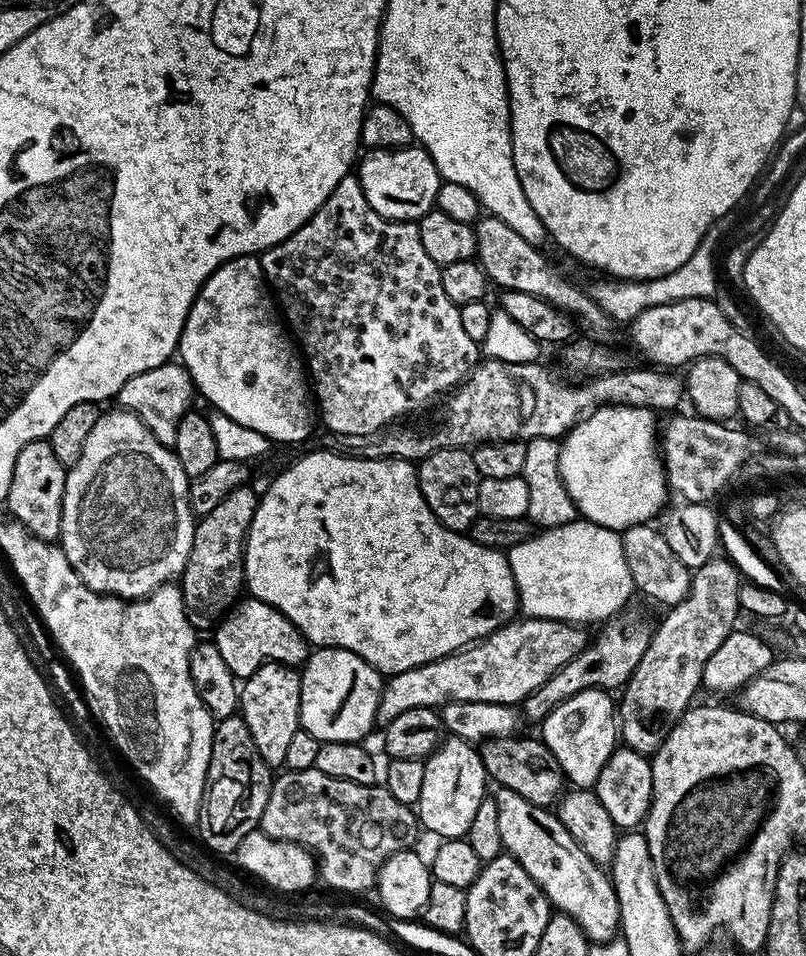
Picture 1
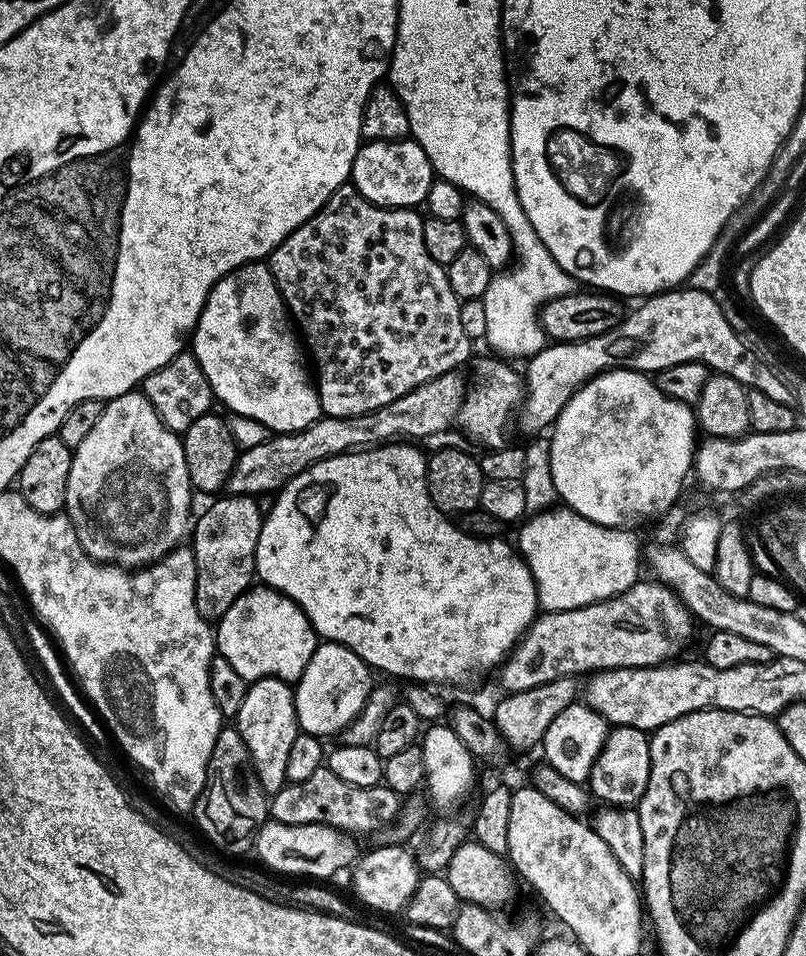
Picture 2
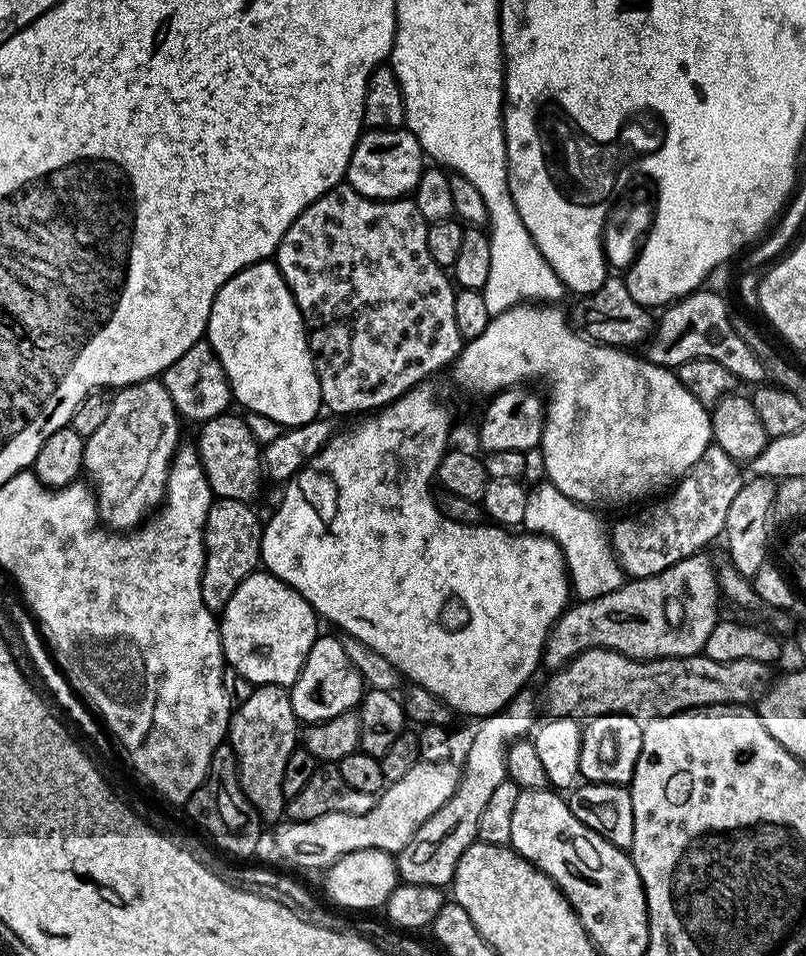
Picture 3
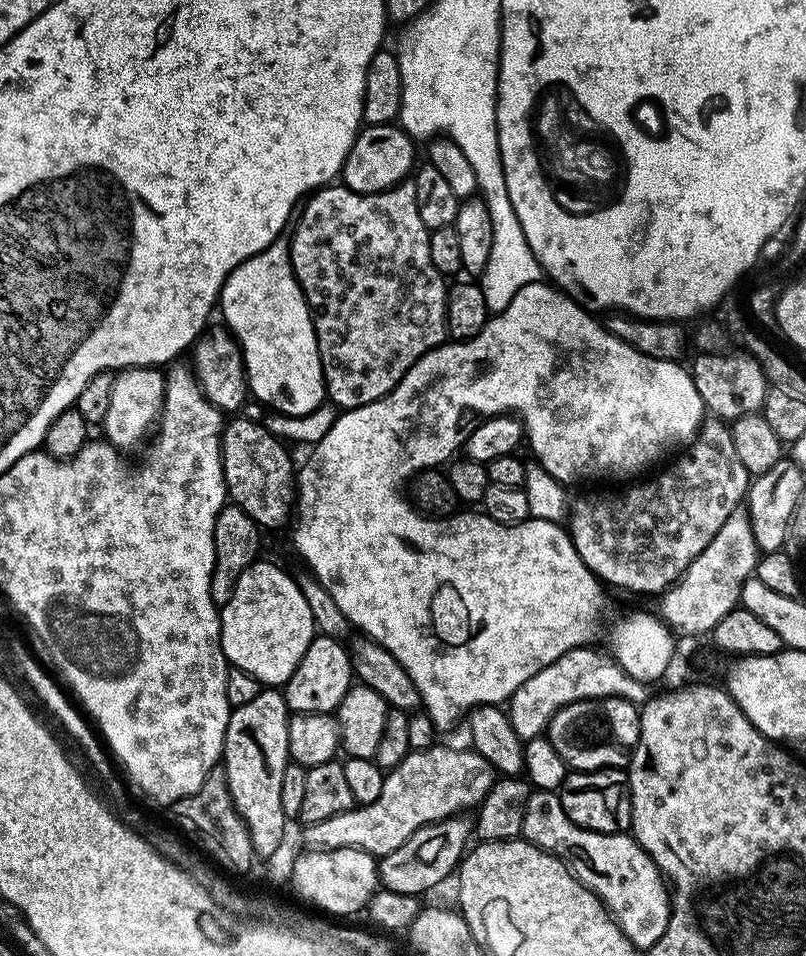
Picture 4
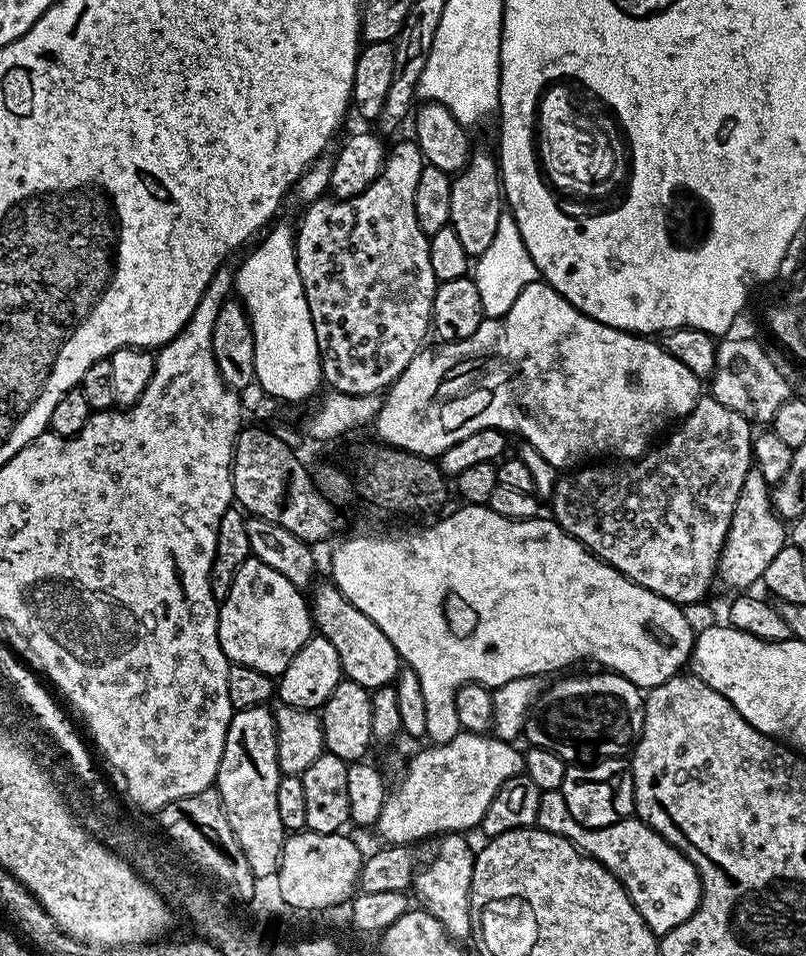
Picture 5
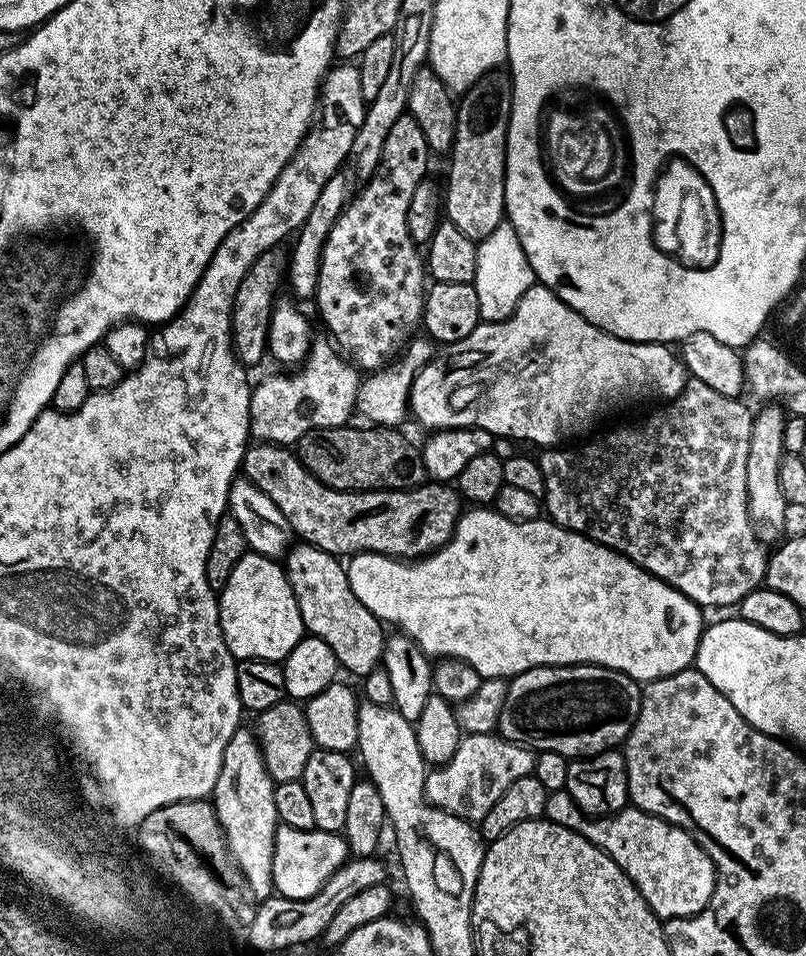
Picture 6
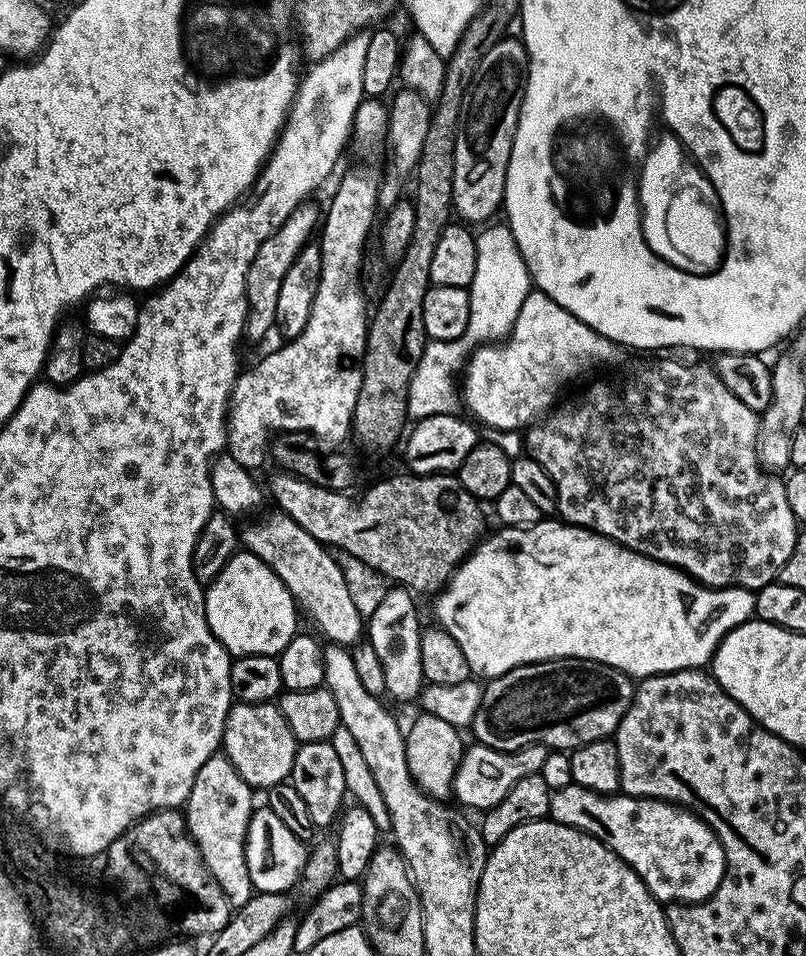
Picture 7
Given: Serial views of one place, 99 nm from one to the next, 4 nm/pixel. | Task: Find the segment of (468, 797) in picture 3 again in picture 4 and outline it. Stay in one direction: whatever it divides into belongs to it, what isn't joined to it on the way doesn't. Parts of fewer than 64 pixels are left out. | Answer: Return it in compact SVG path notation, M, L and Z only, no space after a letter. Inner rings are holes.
M457 814L449 816L447 820L422 826L414 834L410 834L410 838L406 838L406 842L398 846L398 850L390 850L390 854L379 857L379 887L394 890L394 894L423 897L424 892L438 887L451 872L453 875L459 869L469 847L470 824L469 821L467 824L464 818L463 815Z

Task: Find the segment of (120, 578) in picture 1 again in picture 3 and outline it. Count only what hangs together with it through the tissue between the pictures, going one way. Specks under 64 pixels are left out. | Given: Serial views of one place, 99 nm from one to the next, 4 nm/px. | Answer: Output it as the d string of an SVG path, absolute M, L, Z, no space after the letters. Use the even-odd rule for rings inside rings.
M163 379L127 384L113 395L106 422L84 442L84 472L95 491L103 527L120 534L135 530L165 503L168 471L182 440L180 424Z

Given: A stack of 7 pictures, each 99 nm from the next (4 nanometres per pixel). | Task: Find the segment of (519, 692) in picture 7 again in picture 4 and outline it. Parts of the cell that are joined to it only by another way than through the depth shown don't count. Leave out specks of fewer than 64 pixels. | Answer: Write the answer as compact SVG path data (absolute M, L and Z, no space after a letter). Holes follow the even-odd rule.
M617 696L574 702L558 710L546 729L546 738L558 750L565 765L577 772L597 772L603 768L627 769L639 737L640 708Z

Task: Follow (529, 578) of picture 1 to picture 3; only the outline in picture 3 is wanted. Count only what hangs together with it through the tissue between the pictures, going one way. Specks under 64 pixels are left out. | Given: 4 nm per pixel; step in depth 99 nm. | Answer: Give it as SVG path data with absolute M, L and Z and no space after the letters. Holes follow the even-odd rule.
M547 482L533 483L526 498L526 518L523 527L529 533L549 536L559 546L568 566L570 588L580 600L593 600L602 594L610 594L626 583L623 568L616 563L610 543L610 532L595 516L591 507L574 502Z

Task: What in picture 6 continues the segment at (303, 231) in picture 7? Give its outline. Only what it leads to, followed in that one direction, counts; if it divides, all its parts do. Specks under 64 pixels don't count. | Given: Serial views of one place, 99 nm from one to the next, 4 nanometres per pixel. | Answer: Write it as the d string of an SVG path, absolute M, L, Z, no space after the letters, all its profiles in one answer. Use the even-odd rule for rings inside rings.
M273 250L262 254L254 266L242 278L242 286L238 286L238 294L234 294L232 307L232 349L234 354L245 366L260 364L269 355L268 331L272 321L272 309L278 303L276 291L282 288L282 281L286 276L286 264L280 260L279 251Z

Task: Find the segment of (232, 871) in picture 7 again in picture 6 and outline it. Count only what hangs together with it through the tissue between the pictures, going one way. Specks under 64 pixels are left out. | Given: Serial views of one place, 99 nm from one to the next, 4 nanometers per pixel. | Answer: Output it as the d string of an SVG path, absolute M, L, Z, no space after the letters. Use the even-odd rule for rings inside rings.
M238 730L226 742L222 770L218 774L218 782L214 786L210 803L216 810L216 820L224 832L224 841L228 843L228 854L232 857L244 881L248 884L249 893L257 901L263 902L273 895L272 867L274 866L274 838L278 821L274 810L274 781L268 775L264 760L260 757L260 744L251 731Z

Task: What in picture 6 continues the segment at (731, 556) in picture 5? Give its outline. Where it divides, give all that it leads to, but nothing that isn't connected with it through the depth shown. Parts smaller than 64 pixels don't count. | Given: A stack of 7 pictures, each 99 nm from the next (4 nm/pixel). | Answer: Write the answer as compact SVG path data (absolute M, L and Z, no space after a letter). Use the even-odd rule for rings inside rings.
M764 406L759 413L755 413L750 430L750 454L746 458L746 494L748 495L748 509L752 515L755 527L759 529L765 537L776 536L784 528L784 515L790 511L788 499L782 494L782 486L778 482L778 470L780 463L785 456L784 451L784 422L786 412L780 406Z

